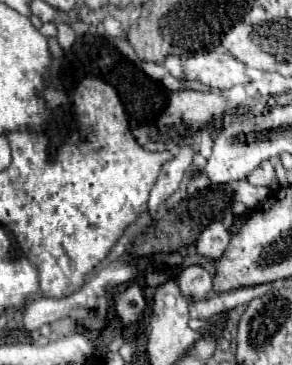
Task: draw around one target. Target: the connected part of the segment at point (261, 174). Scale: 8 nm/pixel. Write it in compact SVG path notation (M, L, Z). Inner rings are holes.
M269 161L261 163L261 165L247 177L247 181L249 181L251 185L269 187L269 185L275 181L275 169L273 169L273 165L271 165Z

